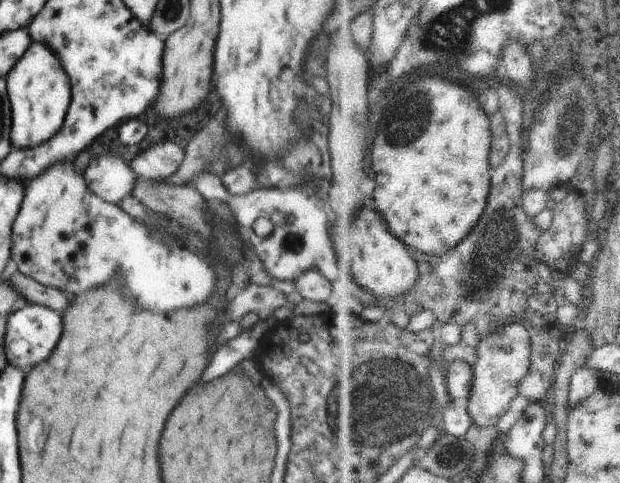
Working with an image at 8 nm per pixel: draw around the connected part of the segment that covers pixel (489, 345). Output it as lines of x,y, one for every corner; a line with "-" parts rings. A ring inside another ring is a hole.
521,320
498,328
493,336
482,341
479,360
474,366
474,387
468,406
473,422
479,428
498,427
502,416
521,394
522,380
529,374
534,362
532,335
525,321

